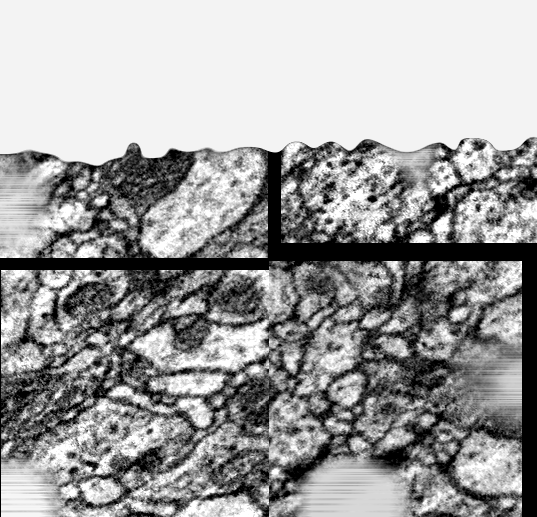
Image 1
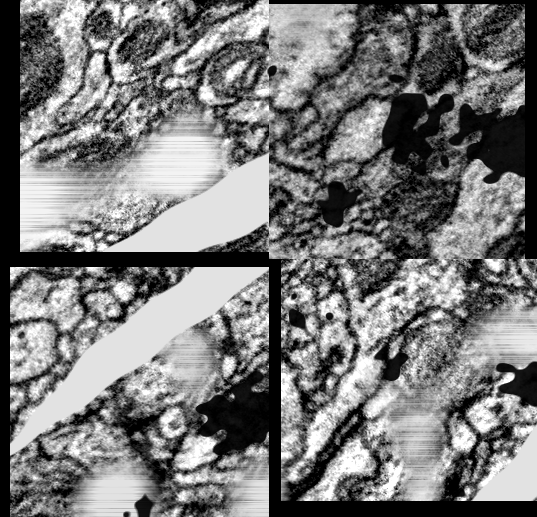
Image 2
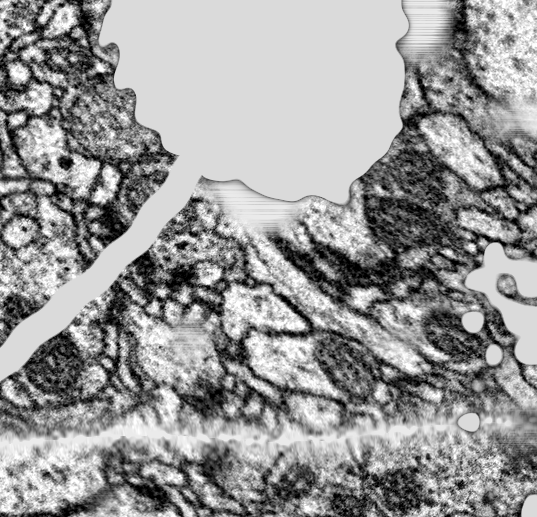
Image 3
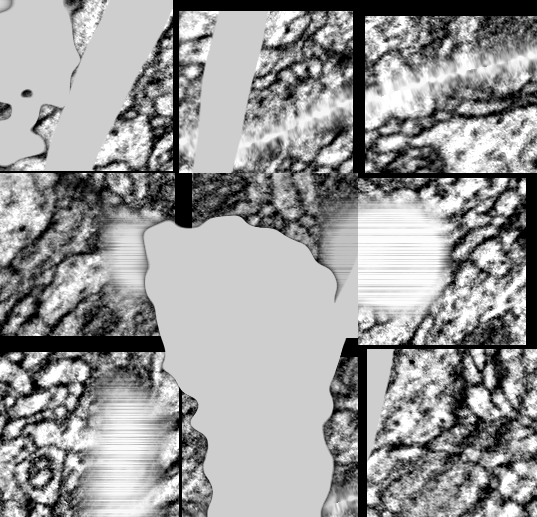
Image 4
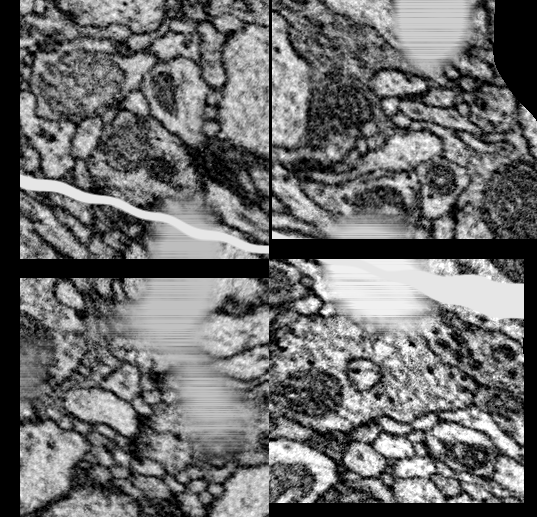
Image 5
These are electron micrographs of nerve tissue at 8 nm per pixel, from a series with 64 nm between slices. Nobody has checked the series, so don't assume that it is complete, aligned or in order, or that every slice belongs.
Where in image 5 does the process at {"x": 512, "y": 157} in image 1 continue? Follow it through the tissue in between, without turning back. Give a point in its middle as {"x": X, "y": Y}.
{"x": 54, "y": 141}

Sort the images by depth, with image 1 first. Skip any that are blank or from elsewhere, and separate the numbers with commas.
1, 2, 3, 4, 5

